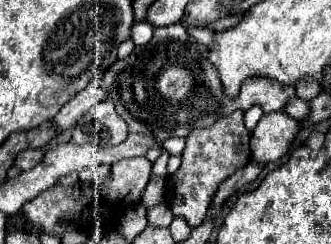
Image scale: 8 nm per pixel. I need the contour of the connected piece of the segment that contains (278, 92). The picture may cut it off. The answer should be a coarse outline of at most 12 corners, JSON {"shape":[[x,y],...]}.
{"shape":[[180,22],[108,68],[130,132],[160,142],[296,96],[266,76],[226,96]]}

